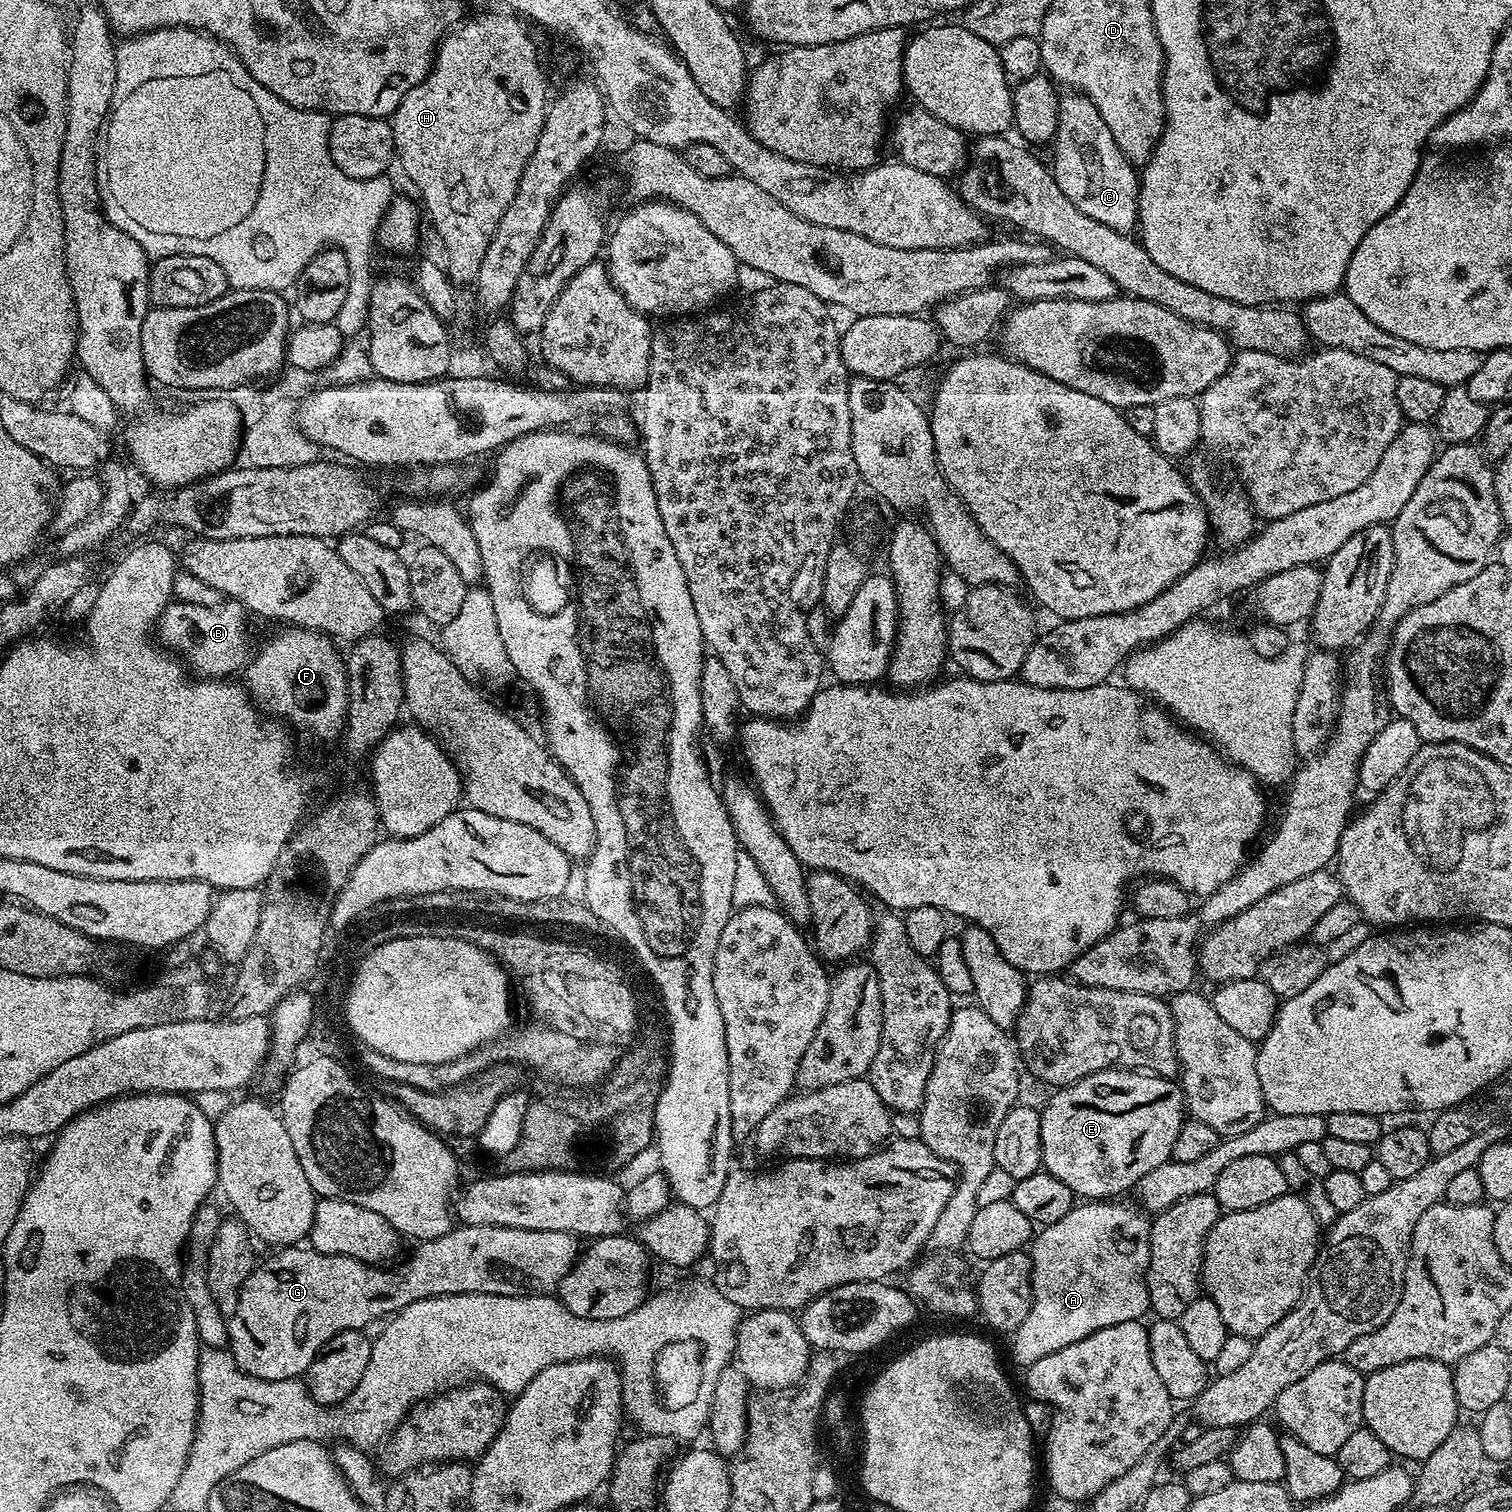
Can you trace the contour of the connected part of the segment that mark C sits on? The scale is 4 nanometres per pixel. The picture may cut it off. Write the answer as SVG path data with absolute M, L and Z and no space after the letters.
M1075 90L1067 94L1060 98L1060 121L1054 137L1056 153L1050 159L1052 177L1058 182L1058 190L1062 190L1086 218L1094 218L1094 222L1102 222L1102 226L1110 226L1110 230L1131 233L1140 215L1137 169L1124 157L1122 150L1118 150L1118 142L1114 142L1110 126L1102 122L1098 106Z

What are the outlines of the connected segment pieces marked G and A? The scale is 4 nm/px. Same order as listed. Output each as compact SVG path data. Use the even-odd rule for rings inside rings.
M466 1224L453 1227L451 1232L442 1234L437 1240L426 1240L415 1245L409 1260L401 1262L397 1268L392 1266L377 1266L367 1264L358 1258L349 1256L331 1256L322 1254L311 1246L284 1246L273 1254L269 1260L264 1260L253 1267L252 1273L246 1278L246 1282L240 1287L234 1303L231 1305L232 1316L227 1317L228 1322L228 1343L227 1351L232 1353L232 1361L246 1374L263 1380L294 1380L303 1377L308 1368L312 1365L312 1359L319 1356L322 1349L327 1345L328 1340L346 1330L364 1330L371 1320L379 1316L391 1317L400 1311L401 1308L410 1306L410 1302L418 1302L427 1296L445 1296L446 1294L458 1294L459 1292L485 1292L486 1294L498 1294L499 1296L527 1296L529 1294L552 1294L557 1291L562 1278L570 1269L576 1265L582 1255L582 1244L571 1232L555 1232L554 1230L522 1230L521 1228L507 1228L506 1226L490 1226L489 1224Z
M1080 1202L1071 1208L1066 1218L1058 1218L1058 1222L1045 1224L1033 1235L1030 1245L1030 1259L1032 1271L1030 1283L1032 1285L1032 1299L1028 1306L1026 1322L1018 1326L1016 1331L1011 1333L1012 1356L1021 1366L1027 1366L1038 1362L1038 1358L1046 1358L1046 1354L1054 1354L1106 1326L1118 1326L1118 1322L1130 1322L1140 1320L1144 1315L1149 1315L1150 1305L1148 1302L1148 1263L1150 1262L1150 1242L1152 1241L1152 1220L1139 1207L1131 1208L1124 1202Z

